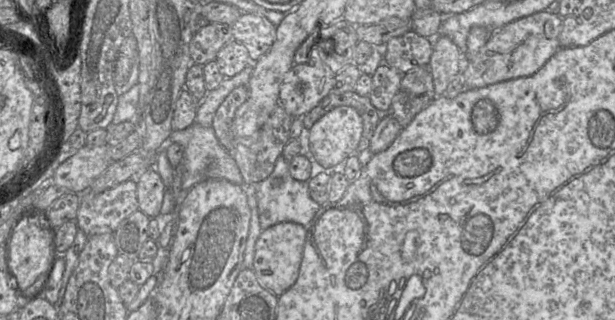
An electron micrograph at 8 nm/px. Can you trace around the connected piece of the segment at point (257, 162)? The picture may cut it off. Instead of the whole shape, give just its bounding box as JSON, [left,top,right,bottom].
[212,86,291,184]

